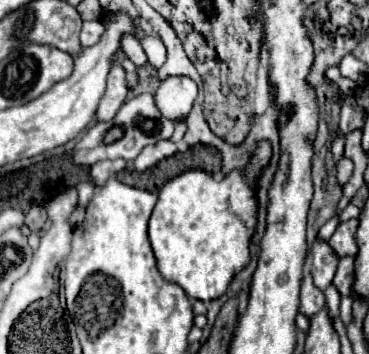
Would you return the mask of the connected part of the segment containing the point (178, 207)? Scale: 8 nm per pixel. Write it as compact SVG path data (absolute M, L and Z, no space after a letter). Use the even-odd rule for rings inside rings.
M260 140L256 142L250 162L244 168L232 170L222 180L216 180L210 172L204 170L188 170L162 186L158 194L158 204L148 224L150 226L148 236L152 242L154 256L158 260L160 274L170 282L180 284L190 298L214 300L222 296L230 286L232 278L248 266L250 240L256 234L256 226L258 226L258 198L256 198L258 178L262 170L270 164L270 158L272 158L270 140Z

